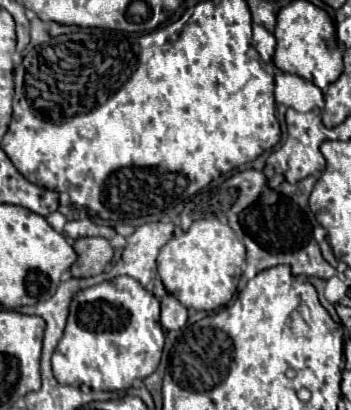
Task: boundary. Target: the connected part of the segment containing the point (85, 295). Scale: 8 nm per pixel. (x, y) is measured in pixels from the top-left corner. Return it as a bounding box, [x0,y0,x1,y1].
[52,276,164,390]

